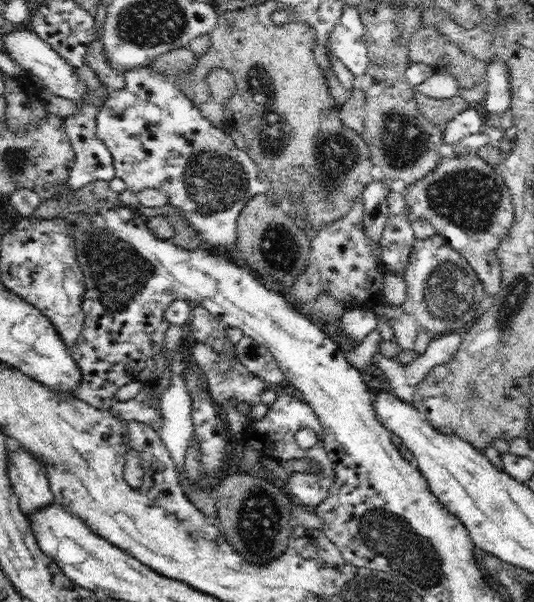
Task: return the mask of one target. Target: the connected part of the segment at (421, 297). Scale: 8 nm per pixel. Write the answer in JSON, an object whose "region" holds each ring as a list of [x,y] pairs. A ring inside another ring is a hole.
{"region":[[[437,234],[427,239],[414,239],[413,250],[409,255],[409,263],[405,267],[403,278],[407,286],[405,289],[407,297],[403,301],[403,305],[393,307],[386,304],[385,301],[381,301],[381,305],[377,305],[373,309],[377,319],[387,318],[394,333],[394,340],[403,350],[413,350],[420,329],[424,329],[431,337],[452,333],[462,334],[475,321],[476,311],[486,294],[485,288],[471,264],[459,252],[452,249],[443,236]]]}

